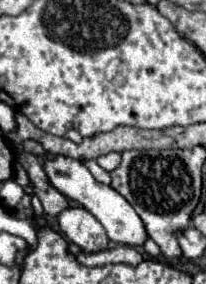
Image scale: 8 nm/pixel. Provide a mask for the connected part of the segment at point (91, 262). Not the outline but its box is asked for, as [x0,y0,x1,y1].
[77,246,143,268]

